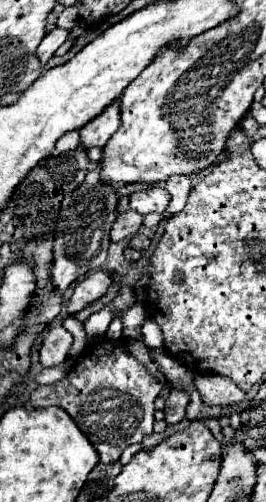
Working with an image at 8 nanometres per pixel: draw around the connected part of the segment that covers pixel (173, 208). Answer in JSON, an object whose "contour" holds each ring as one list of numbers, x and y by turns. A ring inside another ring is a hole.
{"contour":[[177,175,177,177,171,177,169,181,163,183,163,187,171,193,171,203,167,207,169,215,175,215,179,211,183,211,185,203,187,203,187,195,191,191,191,179,185,177,185,175]]}

